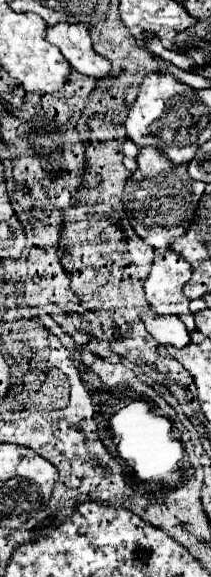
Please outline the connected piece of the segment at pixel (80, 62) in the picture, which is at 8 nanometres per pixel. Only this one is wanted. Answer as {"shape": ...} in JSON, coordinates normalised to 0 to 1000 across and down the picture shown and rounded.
{"shape":[[[393,42],[232,45],[223,73],[280,80],[299,97],[327,104],[327,111],[365,125],[384,125],[403,132],[441,132],[460,139],[517,132],[526,107],[441,87],[431,59]]]}

